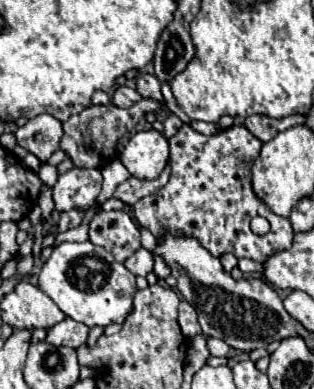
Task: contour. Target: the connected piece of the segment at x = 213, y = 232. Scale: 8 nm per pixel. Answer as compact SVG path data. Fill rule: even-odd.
M183 125L171 139L171 177L169 183L157 191L155 195L143 197L137 205L133 205L133 215L139 225L147 227L155 239L161 239L165 233L175 237L195 237L211 255L221 257L223 253L233 253L239 259L247 257L259 263L265 263L275 251L285 251L293 243L293 229L289 219L275 215L251 189L251 165L259 157L261 141L253 137L243 125L233 125L215 135L201 135L193 131L189 125ZM261 215L271 223L271 231L267 235L255 235L249 229L249 221Z

